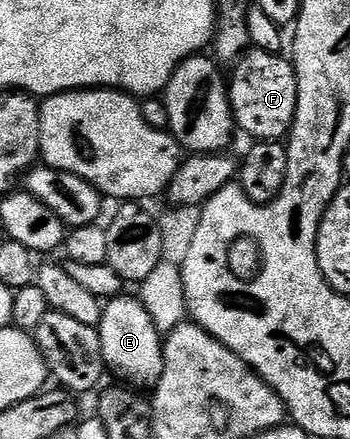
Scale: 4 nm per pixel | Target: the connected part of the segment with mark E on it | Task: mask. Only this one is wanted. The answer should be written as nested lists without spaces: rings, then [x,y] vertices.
[[[128,295],[115,296],[103,306],[98,326],[103,366],[109,374],[112,373],[115,382],[138,391],[148,391],[157,386],[163,375],[163,340],[142,301]]]

